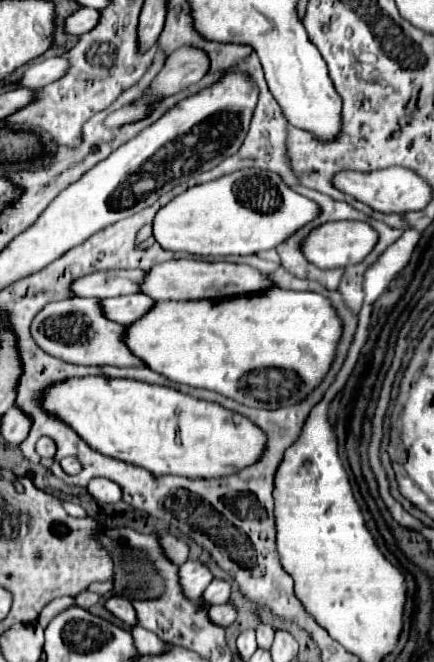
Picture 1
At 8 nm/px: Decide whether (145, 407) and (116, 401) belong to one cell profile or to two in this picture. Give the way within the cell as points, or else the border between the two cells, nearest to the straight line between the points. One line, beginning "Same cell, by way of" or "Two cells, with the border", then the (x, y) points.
Same cell, by way of (132, 400)

